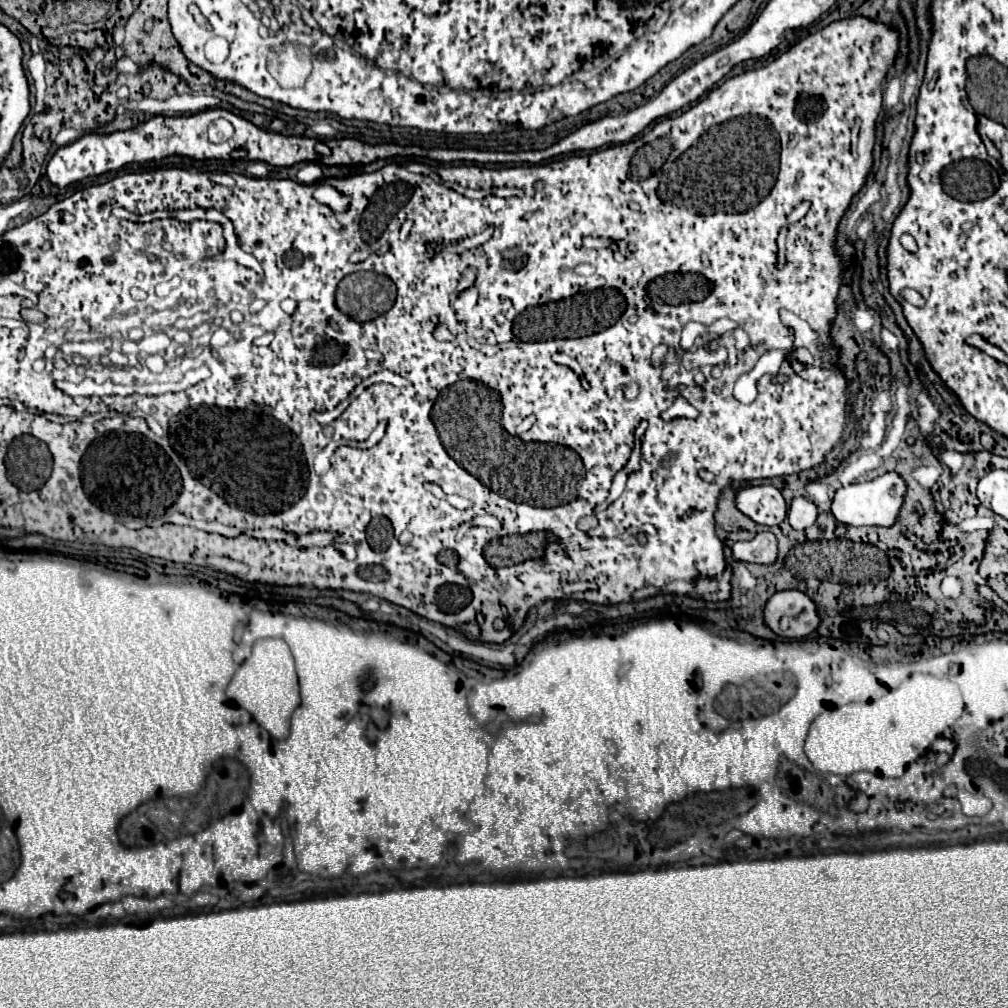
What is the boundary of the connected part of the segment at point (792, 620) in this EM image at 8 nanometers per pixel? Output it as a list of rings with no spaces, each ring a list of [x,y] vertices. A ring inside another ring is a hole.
[[[776,592],[764,606],[764,624],[778,636],[802,638],[818,628],[820,618],[804,592]]]

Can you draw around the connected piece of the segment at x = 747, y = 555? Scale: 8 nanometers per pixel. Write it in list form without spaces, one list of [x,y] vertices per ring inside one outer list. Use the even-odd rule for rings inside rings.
[[[760,532],[750,542],[736,542],[732,546],[732,554],[736,560],[742,560],[742,562],[772,564],[772,562],[776,562],[778,542],[772,532]]]

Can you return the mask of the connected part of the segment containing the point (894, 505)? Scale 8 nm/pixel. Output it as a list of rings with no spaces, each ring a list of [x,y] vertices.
[[[888,472],[876,480],[850,484],[836,490],[830,512],[844,526],[892,526],[898,518],[904,492],[906,492],[904,480],[896,472]]]

